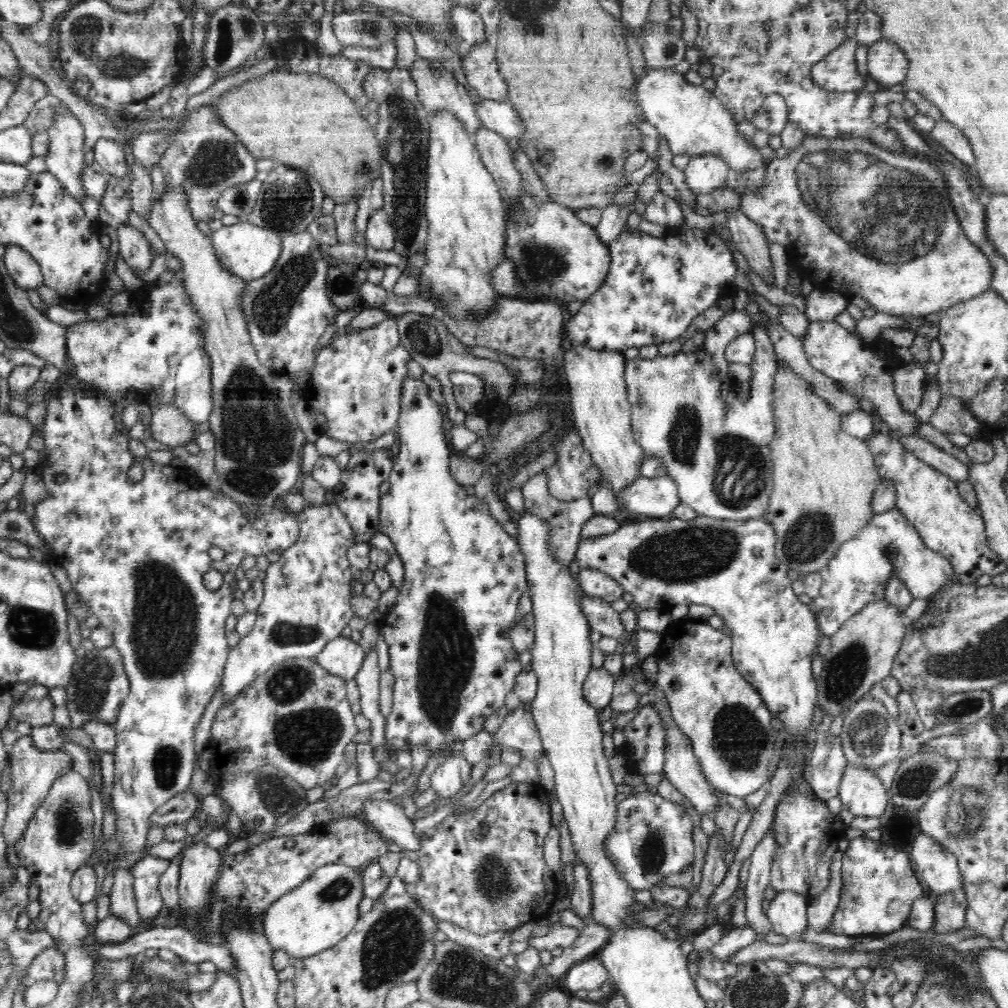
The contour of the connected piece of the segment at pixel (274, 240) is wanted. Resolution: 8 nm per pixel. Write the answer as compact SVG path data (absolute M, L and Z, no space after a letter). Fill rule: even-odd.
M247 220L230 226L224 225L213 231L211 239L214 252L223 268L245 281L262 278L274 269L283 247L282 237L275 230L256 226Z

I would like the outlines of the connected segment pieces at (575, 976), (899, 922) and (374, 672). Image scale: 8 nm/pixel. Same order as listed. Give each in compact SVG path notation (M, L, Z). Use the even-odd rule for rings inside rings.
M596 956L576 962L566 974L566 988L570 995L578 990L593 991L600 989L604 982L610 981L604 964Z
M867 834L851 840L841 862L840 902L827 931L851 937L878 937L906 928L914 900L925 894L913 867L907 852L880 843L875 835Z
M372 650L365 654L363 665L356 673L355 681L359 688L359 705L362 714L369 720L371 738L369 744L373 748L384 745L385 717L379 709L380 668L378 667L378 653Z

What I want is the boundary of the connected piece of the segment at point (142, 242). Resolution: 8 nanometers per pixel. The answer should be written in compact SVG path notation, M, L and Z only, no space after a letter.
M129 224L118 226L117 241L119 254L135 274L150 271L155 256L151 254L151 245L140 230Z

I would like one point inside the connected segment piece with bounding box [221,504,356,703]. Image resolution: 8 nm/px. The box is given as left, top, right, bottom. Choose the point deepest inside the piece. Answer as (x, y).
(307, 598)

